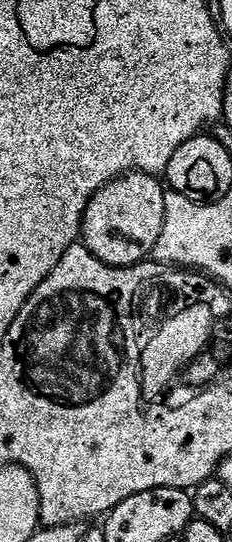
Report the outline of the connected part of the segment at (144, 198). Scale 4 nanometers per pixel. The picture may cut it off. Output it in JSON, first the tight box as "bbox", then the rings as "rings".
{"bbox":[81,173,165,267],"rings":[[[132,173],[120,175],[112,183],[106,183],[89,201],[83,214],[81,242],[98,257],[102,263],[110,267],[132,267],[135,263],[144,262],[152,254],[161,236],[162,223],[165,221],[165,187],[153,175]]]}

